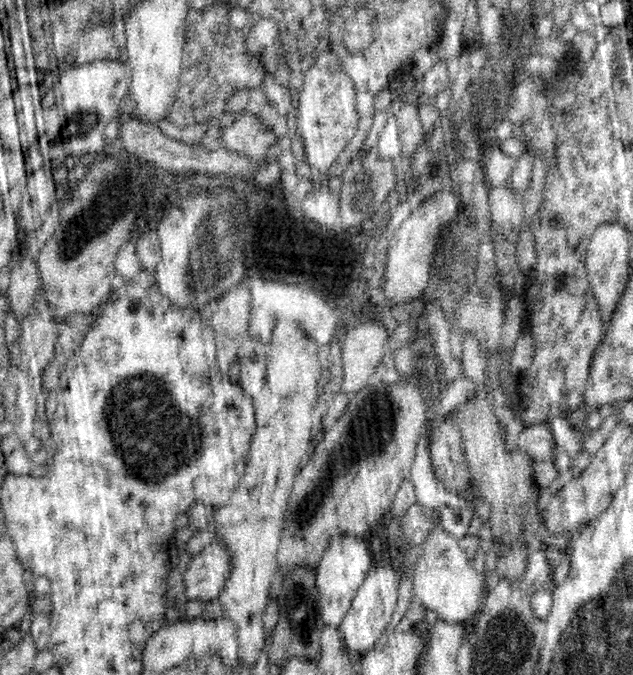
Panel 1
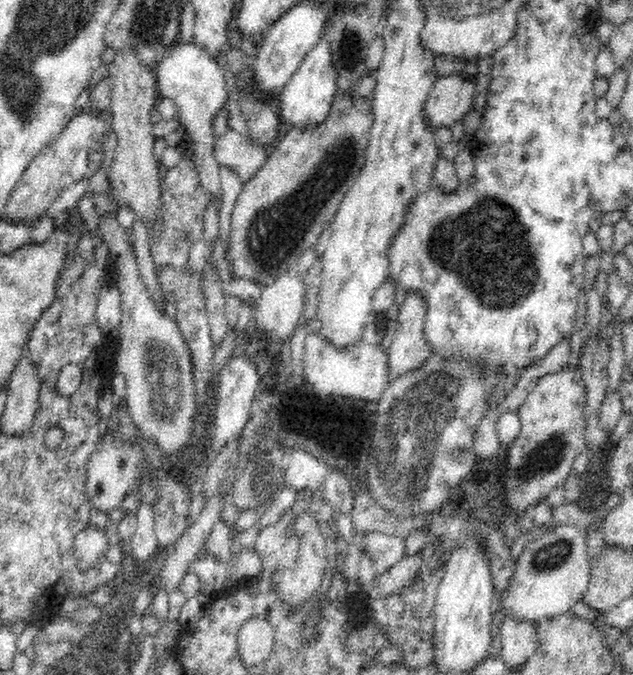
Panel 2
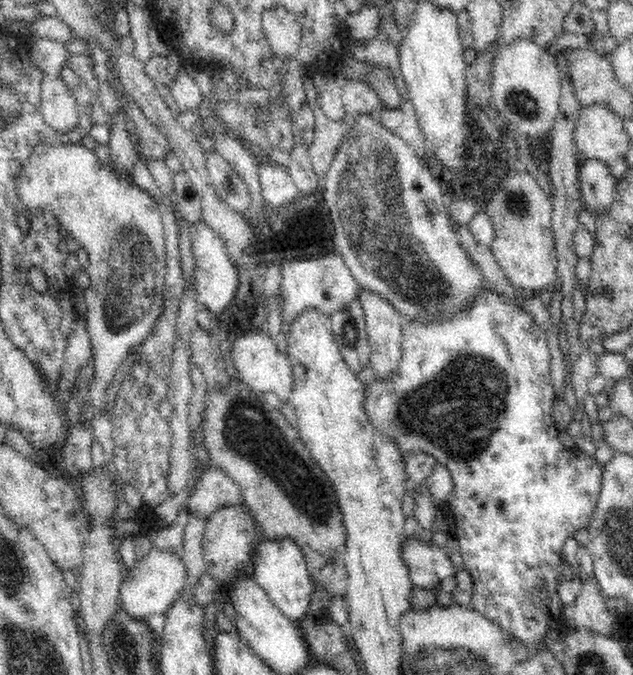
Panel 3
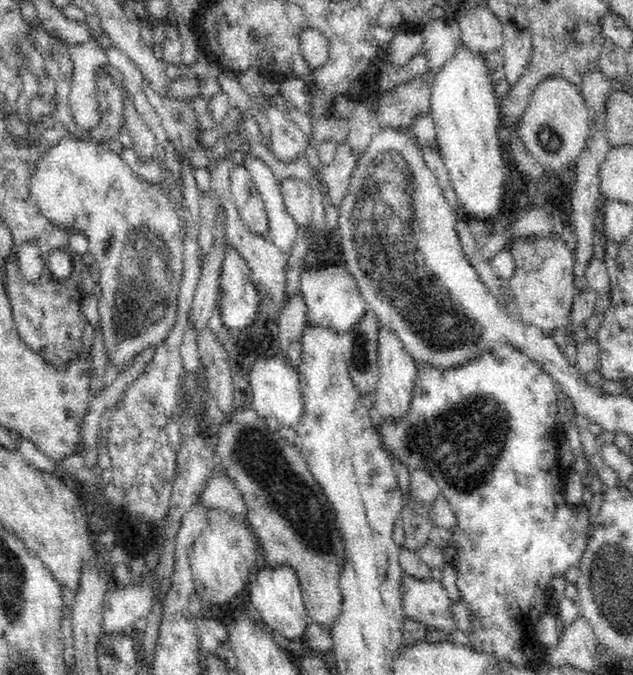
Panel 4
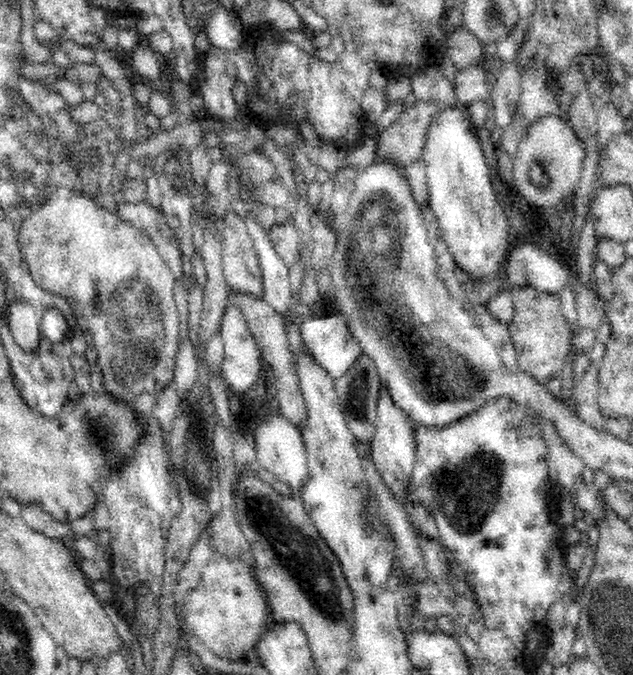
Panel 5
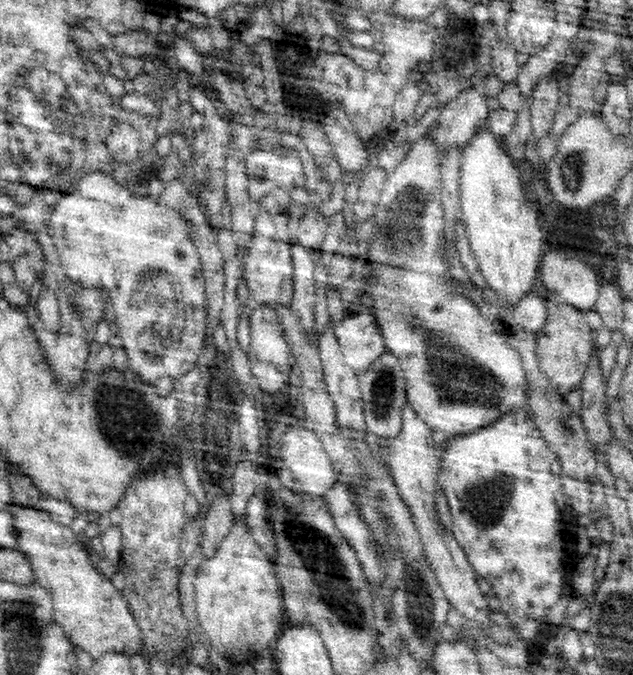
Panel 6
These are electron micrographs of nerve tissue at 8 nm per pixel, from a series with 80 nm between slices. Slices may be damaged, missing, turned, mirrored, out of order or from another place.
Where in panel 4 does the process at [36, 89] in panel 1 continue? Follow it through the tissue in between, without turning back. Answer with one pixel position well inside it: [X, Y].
[629, 122]

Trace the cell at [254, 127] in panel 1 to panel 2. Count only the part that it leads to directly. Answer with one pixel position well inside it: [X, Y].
[386, 550]

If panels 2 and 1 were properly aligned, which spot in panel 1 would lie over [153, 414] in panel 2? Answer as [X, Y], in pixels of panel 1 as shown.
[474, 252]

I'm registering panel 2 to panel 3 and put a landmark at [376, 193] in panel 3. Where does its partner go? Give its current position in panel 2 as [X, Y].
[409, 464]

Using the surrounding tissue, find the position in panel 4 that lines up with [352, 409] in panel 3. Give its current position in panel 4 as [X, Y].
[353, 433]

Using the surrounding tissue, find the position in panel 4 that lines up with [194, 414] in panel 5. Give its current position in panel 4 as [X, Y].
[199, 360]

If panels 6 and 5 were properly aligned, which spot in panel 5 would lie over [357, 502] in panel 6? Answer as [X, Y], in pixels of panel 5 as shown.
[342, 504]

